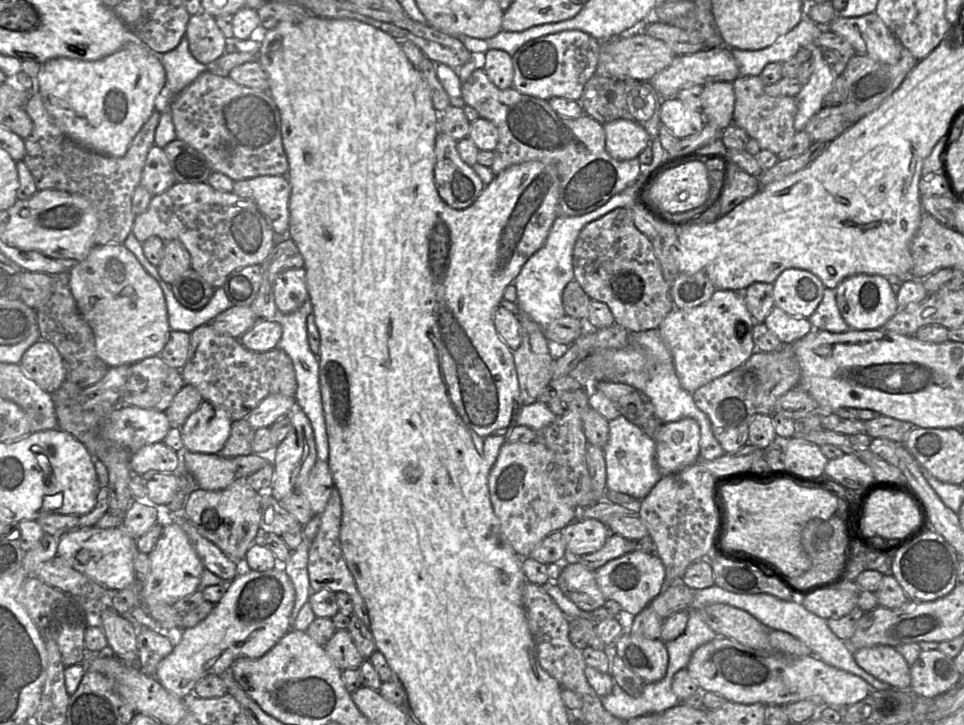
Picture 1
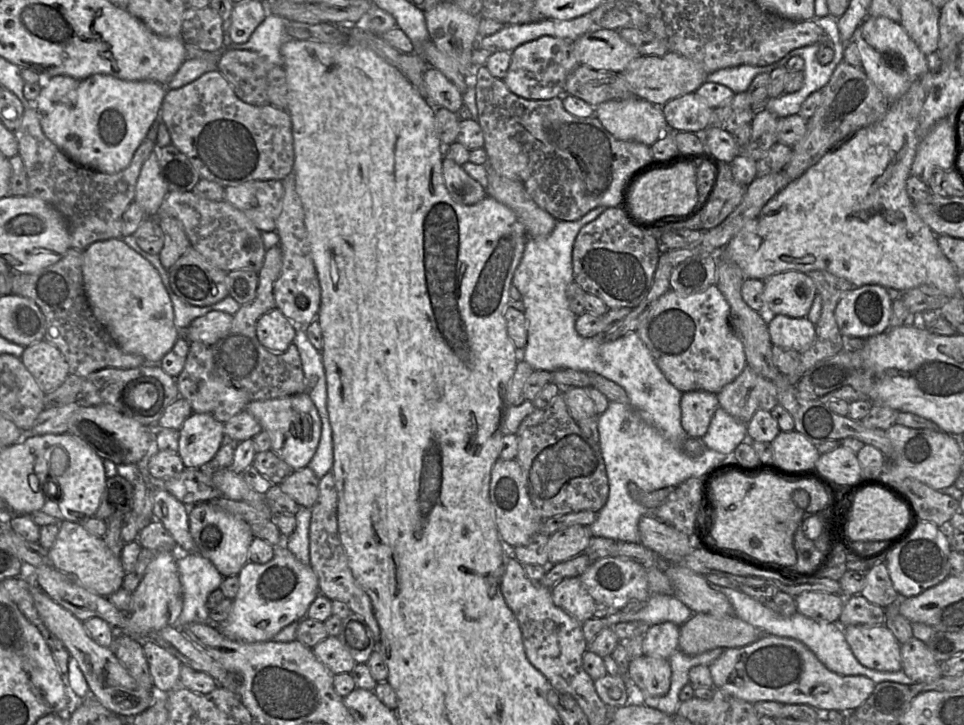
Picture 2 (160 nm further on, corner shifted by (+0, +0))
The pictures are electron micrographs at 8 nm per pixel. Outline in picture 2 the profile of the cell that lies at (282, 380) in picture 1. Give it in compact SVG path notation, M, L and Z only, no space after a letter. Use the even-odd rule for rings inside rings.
M279 245L266 250L264 262L258 272L255 297L241 305L233 315L228 332L211 345L216 374L234 388L247 394L250 401L269 400L305 392L305 379L297 347L291 344L284 352L271 352L261 345L256 336L258 319L276 307L273 289L282 268L282 251Z

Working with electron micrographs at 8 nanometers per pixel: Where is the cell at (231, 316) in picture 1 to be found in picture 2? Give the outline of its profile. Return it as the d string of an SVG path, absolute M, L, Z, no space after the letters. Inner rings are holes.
M211 311L194 319L181 334L189 342L201 342L207 346L215 344L230 329L233 316L221 311Z

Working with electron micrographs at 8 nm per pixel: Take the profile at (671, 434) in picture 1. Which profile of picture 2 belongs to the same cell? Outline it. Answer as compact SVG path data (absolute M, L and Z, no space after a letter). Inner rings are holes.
M693 390L682 394L680 400L681 425L691 438L702 438L719 407L717 394Z

